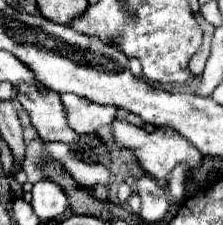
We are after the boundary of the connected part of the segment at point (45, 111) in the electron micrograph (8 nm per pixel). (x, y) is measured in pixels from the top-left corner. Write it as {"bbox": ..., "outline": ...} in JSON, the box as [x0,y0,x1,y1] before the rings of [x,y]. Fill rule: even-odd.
{"bbox":[16,88,100,166],"outline":[[[18,88],[16,90],[18,102],[24,106],[24,110],[30,114],[34,128],[38,130],[40,138],[44,140],[60,140],[70,144],[82,162],[94,166],[100,162],[98,154],[94,154],[94,148],[90,148],[84,142],[84,134],[74,132],[68,126],[66,108],[60,102],[60,94],[56,92],[34,92],[34,88]]]}

